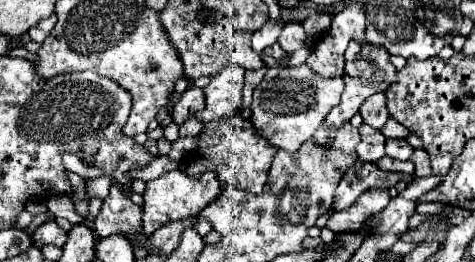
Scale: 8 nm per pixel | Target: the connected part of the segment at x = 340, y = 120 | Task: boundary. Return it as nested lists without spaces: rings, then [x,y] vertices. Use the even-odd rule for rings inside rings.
[[[371,43],[363,45],[357,59],[345,61],[345,71],[343,71],[345,91],[343,91],[343,95],[341,95],[341,103],[325,117],[323,125],[325,125],[325,127],[339,129],[343,123],[347,123],[347,121],[359,111],[359,105],[361,105],[369,95],[373,95],[373,93],[377,93],[377,91],[385,91],[385,89],[393,83],[395,73],[397,73],[397,69],[391,65],[389,53],[385,51],[385,47],[377,47],[377,45],[371,45]]]

